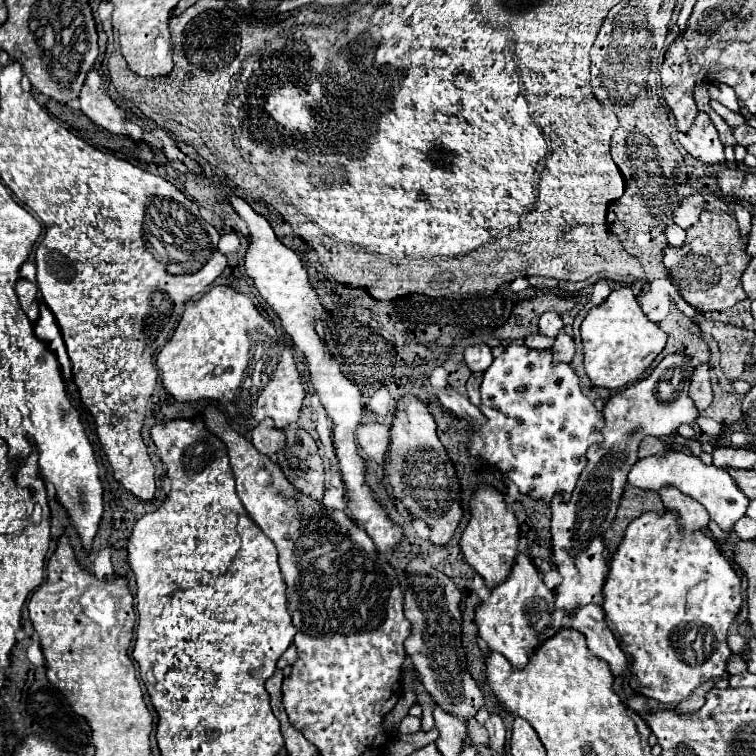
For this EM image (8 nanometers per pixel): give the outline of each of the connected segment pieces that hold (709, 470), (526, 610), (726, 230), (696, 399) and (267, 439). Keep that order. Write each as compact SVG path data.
M685 452L653 454L653 456L639 460L629 472L629 484L639 490L645 490L645 492L647 490L659 492L661 488L673 486L673 488L681 490L681 494L691 496L693 500L703 504L705 510L709 512L709 518L713 522L717 522L717 526L721 530L731 530L733 524L745 516L745 510L749 504L747 496L741 494L741 490L737 490L737 484L733 484L733 478L729 476L729 472L725 468L717 468L713 464L705 466L697 456L685 454Z
M519 552L507 580L493 588L487 602L477 608L475 624L479 628L479 636L493 652L503 654L515 668L523 670L529 664L529 656L565 626L565 618L565 610L555 608L555 594L545 588L535 564L525 552Z
M703 210L699 222L689 226L683 246L665 246L661 250L663 264L669 272L669 280L679 294L699 312L727 310L745 300L747 294L741 286L741 276L751 260L747 254L747 238L741 236L733 212Z
M701 364L693 372L689 396L691 396L697 412L703 412L705 408L709 408L709 404L713 400L713 392L711 392L711 384L709 384L709 364Z
M265 420L259 426L251 428L251 442L253 446L261 452L261 454L275 454L281 450L281 446L285 446L285 434L277 428L271 426L273 422Z

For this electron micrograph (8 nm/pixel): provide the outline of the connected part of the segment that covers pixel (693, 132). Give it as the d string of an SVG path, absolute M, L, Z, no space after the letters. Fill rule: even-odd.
M699 112L689 132L678 132L679 144L694 158L708 164L725 162L724 145L707 114Z

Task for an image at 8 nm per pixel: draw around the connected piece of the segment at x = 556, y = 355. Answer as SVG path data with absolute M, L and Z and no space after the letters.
M559 332L555 336L555 344L553 344L553 360L555 362L571 362L575 354L575 342L569 334Z

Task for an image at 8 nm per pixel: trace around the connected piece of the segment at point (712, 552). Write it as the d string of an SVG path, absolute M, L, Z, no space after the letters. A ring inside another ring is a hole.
M653 512L641 514L627 526L611 558L603 596L607 624L615 632L613 636L619 640L621 650L631 658L629 686L633 686L637 694L663 704L679 704L687 700L701 682L725 674L725 664L731 656L727 630L741 608L741 580L709 534L701 530L681 534L677 514L673 512L665 512L663 516Z

